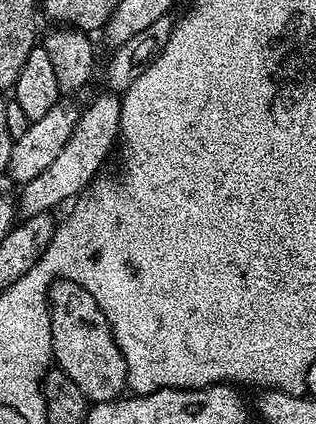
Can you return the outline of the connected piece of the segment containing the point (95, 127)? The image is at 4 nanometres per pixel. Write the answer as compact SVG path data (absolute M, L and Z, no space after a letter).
M106 94L99 96L88 108L84 107L79 114L79 121L69 134L69 142L53 158L50 166L45 166L41 174L37 174L35 180L30 180L23 187L27 189L27 212L33 212L36 216L50 213L51 208L58 204L74 201L80 195L79 192L88 187L100 175L103 163L107 160L107 155L111 152L111 147L116 147L119 140L119 119L121 118L121 100L118 95Z

